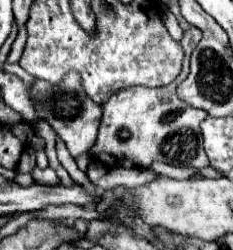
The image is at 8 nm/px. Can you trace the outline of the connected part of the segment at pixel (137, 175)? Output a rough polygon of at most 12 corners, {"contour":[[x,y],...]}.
{"contour":[[87,167],[87,177],[103,195],[115,187],[141,187],[157,173],[151,169]]}

